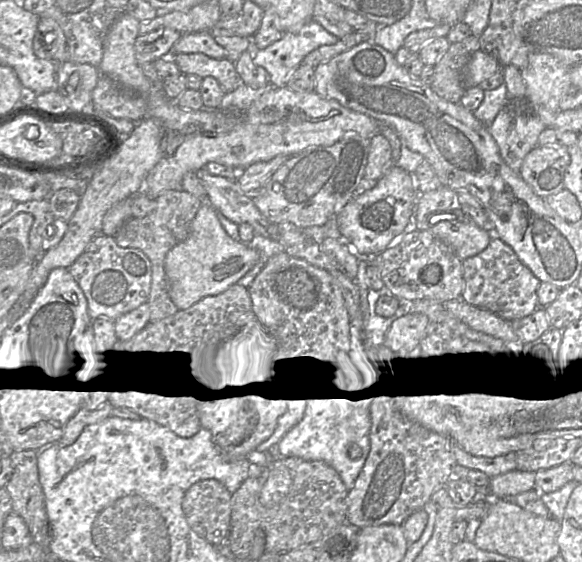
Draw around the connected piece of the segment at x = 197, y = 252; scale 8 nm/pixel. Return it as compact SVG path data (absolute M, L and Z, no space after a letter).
M202 199L202 203L192 222L187 238L173 247L165 258L167 290L178 310L188 309L207 296L224 292L251 270L260 257L257 250L248 247L241 241L235 241L225 232L218 219L217 211L208 203L207 199Z

